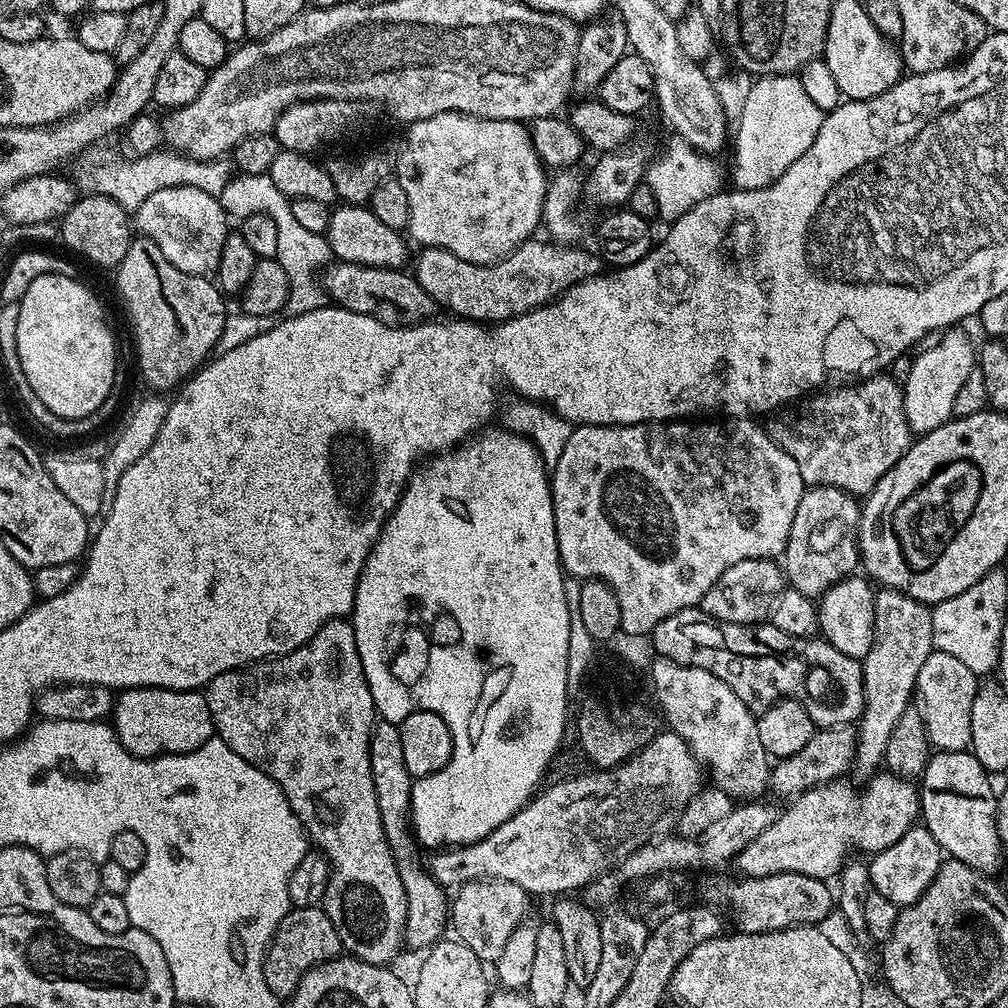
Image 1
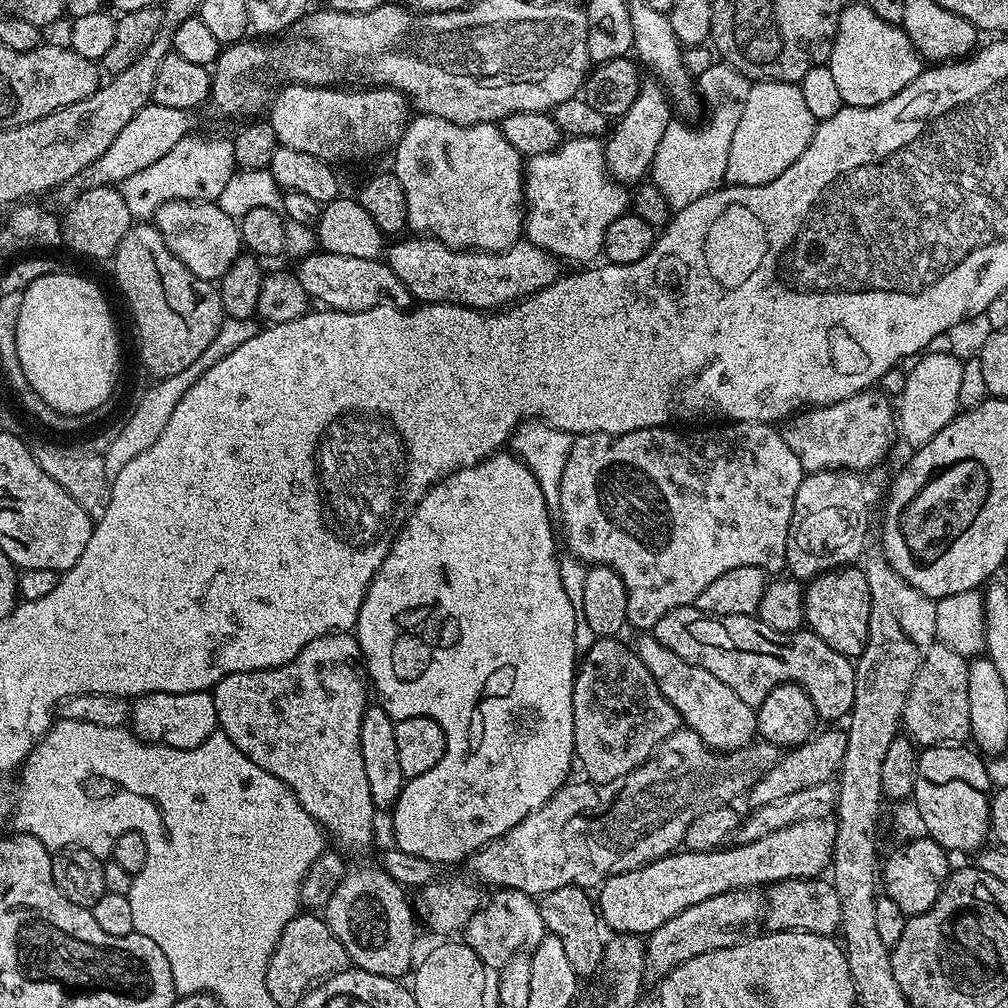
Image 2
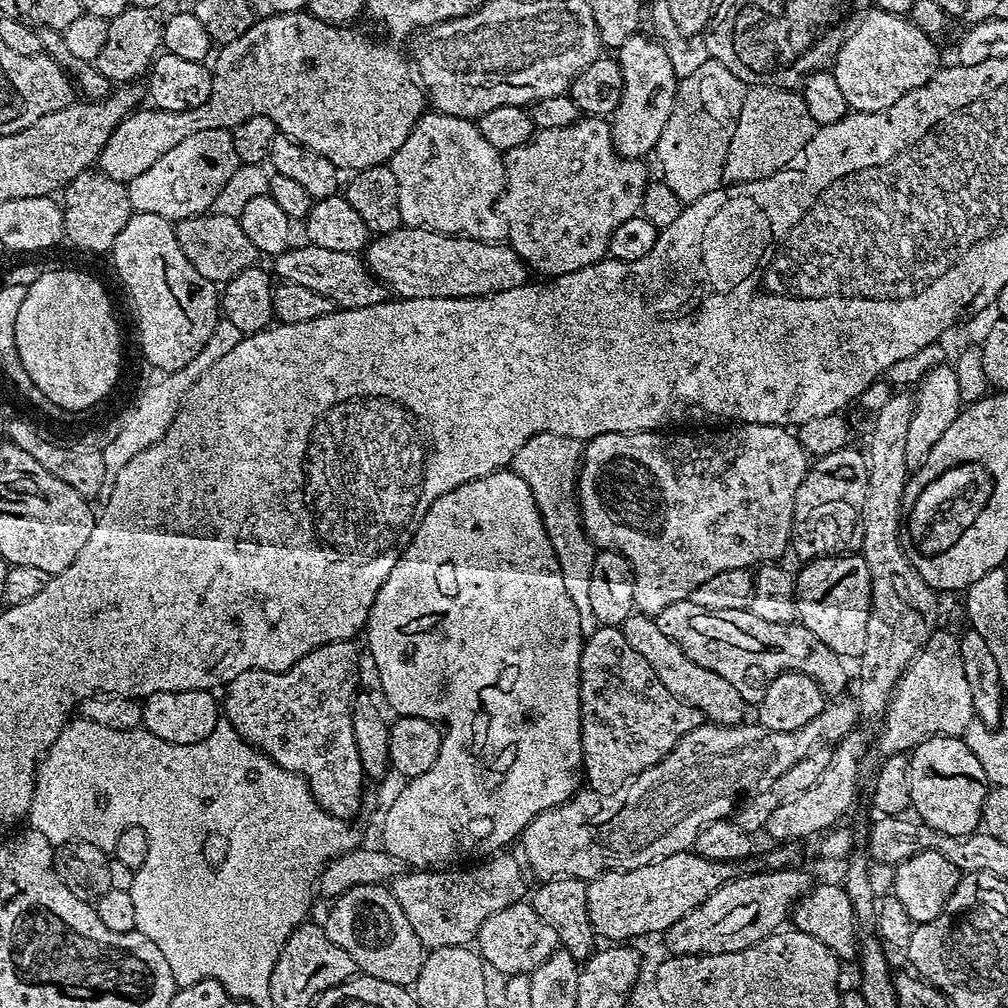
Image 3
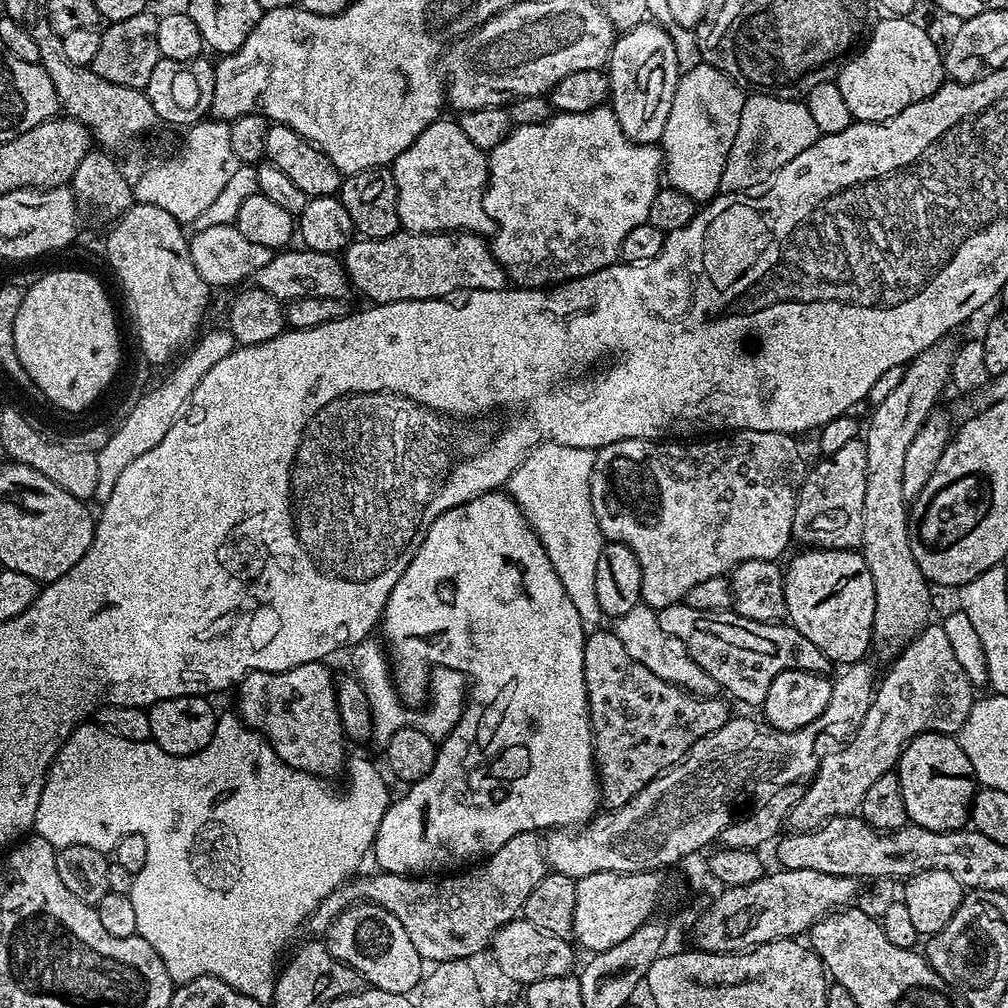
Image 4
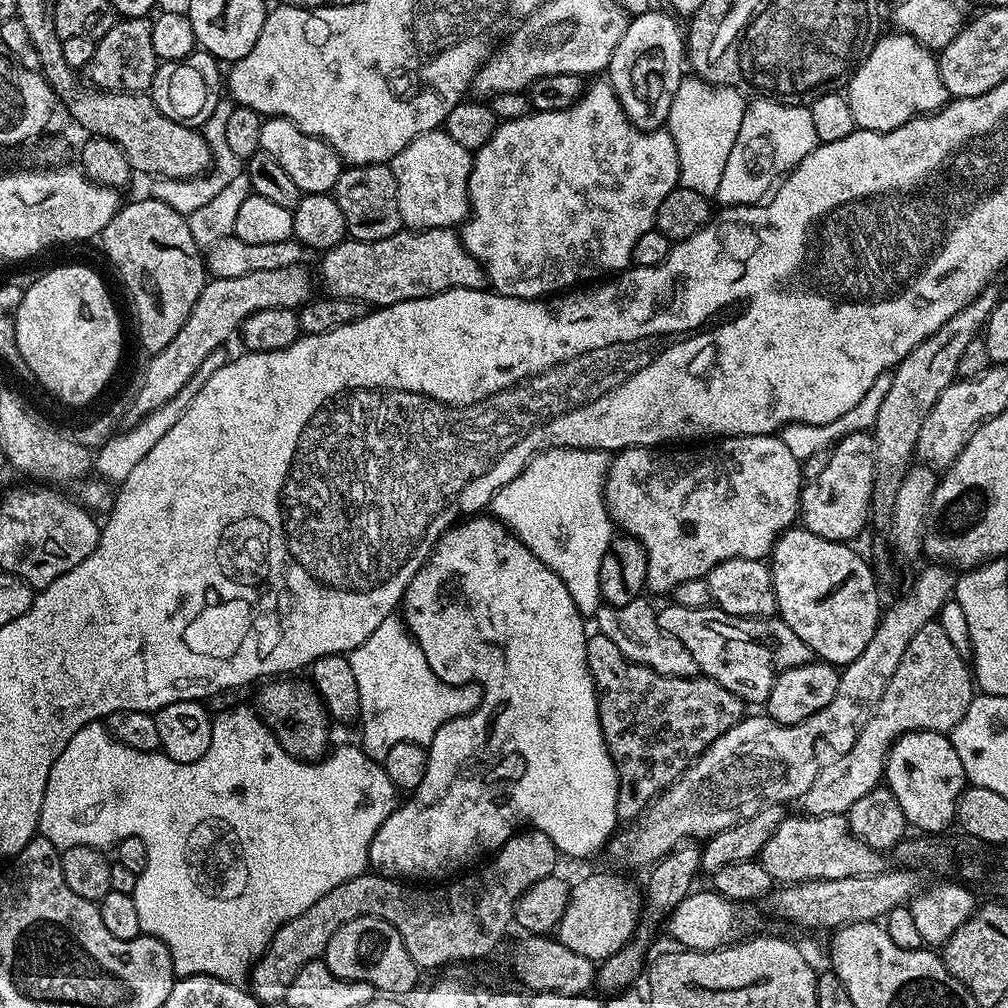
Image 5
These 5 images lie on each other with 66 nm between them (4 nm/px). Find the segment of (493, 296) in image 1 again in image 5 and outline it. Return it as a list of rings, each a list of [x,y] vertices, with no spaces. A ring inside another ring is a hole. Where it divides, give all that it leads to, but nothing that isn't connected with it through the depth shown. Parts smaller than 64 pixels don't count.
[[[421,228],[401,230],[390,238],[381,240],[353,240],[346,238],[336,248],[319,257],[318,280],[324,283],[324,292],[329,296],[341,296],[347,300],[361,300],[370,306],[397,304],[403,300],[417,300],[437,296],[451,288],[484,288],[484,268],[466,250],[464,241],[450,228]]]

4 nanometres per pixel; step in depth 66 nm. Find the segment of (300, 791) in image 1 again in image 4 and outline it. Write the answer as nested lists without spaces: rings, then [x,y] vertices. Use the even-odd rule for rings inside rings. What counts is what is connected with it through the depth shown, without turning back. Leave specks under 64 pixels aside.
[[[315,660],[285,672],[250,672],[240,681],[235,711],[282,758],[299,772],[329,778],[346,764],[346,737],[336,709],[336,682],[327,663]],[[351,904],[328,928],[326,943],[330,954],[355,970],[361,981],[390,994],[415,993],[426,975],[426,961],[414,950],[402,922],[377,904]]]

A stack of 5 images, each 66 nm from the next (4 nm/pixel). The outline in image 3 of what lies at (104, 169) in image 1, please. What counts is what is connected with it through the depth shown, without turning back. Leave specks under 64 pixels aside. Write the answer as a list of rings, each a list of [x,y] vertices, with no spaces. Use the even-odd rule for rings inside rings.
[[[229,129],[198,131],[126,185],[130,204],[135,212],[162,214],[173,222],[203,215],[211,209],[219,191],[239,165]]]

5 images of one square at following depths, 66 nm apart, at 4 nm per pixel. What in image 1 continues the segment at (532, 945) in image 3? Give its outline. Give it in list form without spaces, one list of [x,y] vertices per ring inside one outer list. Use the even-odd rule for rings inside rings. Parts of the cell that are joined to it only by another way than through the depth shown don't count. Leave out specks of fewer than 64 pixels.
[[[475,880],[469,884],[461,884],[455,889],[450,900],[450,928],[455,939],[462,941],[478,958],[485,962],[495,962],[498,954],[502,954],[502,949],[506,947],[506,942],[510,934],[526,918],[524,912],[528,908],[529,893],[522,890],[522,886],[514,886],[514,882],[502,882],[501,880]]]

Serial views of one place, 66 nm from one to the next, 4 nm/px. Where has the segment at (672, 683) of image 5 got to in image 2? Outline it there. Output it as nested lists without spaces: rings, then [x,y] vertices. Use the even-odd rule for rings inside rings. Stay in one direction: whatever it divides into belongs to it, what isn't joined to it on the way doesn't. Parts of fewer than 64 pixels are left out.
[[[597,638],[588,650],[579,657],[574,690],[572,691],[572,713],[574,714],[574,756],[578,768],[585,772],[587,779],[593,784],[609,784],[642,766],[656,748],[670,734],[682,727],[678,710],[670,706],[670,702],[658,690],[658,682],[642,666],[642,658],[638,658],[635,647],[623,644],[620,638]]]

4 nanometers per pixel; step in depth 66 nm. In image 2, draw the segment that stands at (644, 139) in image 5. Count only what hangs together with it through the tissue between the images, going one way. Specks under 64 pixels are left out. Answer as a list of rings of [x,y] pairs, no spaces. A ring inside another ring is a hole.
[[[574,136],[546,154],[531,157],[524,169],[524,198],[523,235],[527,243],[546,250],[561,262],[577,260],[580,266],[595,261],[603,253],[606,229],[610,227],[610,222],[625,215],[630,208],[629,189],[613,180],[604,161],[603,143],[595,136]]]

